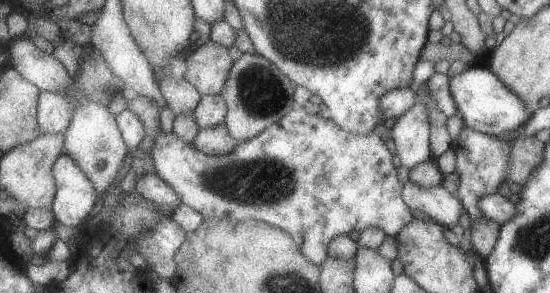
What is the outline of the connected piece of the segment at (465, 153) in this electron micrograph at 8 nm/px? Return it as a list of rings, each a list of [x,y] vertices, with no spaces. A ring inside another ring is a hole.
[[[463,127],[459,134],[452,140],[451,146],[455,154],[455,169],[459,177],[459,186],[456,197],[467,212],[470,222],[481,218],[481,210],[477,208],[477,200],[485,194],[497,192],[497,188],[503,183],[508,183],[509,172],[509,143],[508,140],[497,140],[492,136],[475,132]]]

